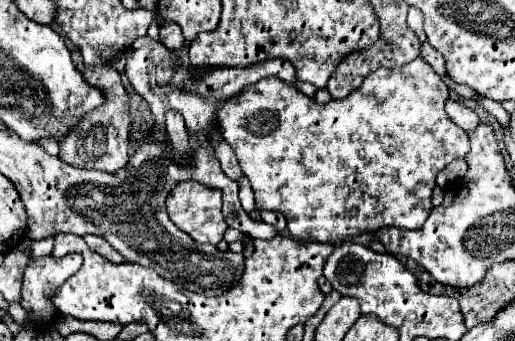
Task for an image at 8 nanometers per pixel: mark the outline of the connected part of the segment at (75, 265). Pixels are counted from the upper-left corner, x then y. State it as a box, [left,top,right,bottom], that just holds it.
[21,254,83,316]

